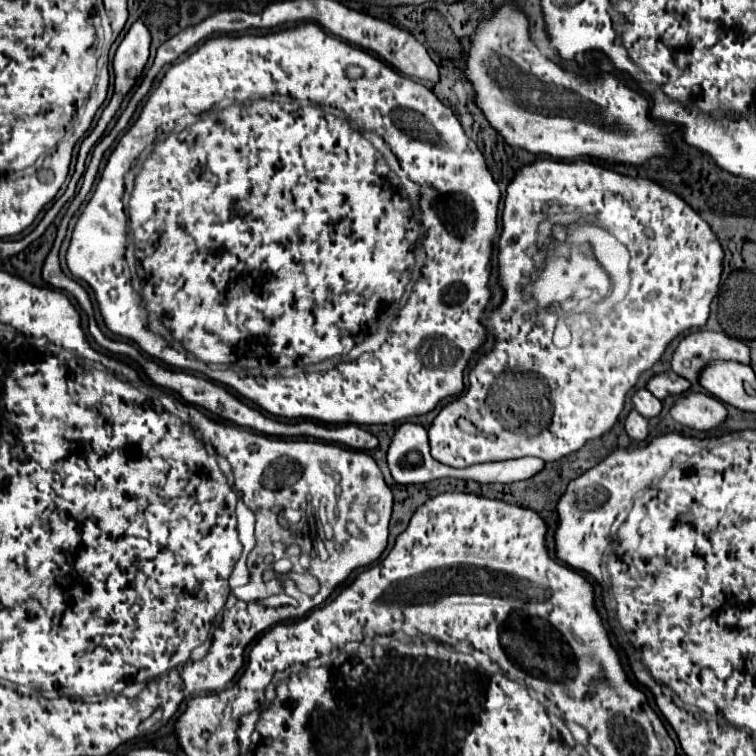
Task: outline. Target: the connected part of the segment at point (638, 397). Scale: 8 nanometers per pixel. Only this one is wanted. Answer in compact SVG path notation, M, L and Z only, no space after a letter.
M640 389L640 391L636 391L636 395L634 395L634 409L636 409L642 417L652 419L652 417L658 417L658 415L660 415L662 403L660 403L652 393L648 393L646 389Z

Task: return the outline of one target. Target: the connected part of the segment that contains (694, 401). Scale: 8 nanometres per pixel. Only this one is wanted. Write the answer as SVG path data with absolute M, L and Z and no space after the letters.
M690 393L686 397L676 399L674 407L670 409L670 415L676 423L684 427L696 431L712 431L726 421L728 411L726 405L712 395Z

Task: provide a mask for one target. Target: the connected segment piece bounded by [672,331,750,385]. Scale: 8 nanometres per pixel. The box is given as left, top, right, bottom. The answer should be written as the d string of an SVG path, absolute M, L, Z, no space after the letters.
M696 331L684 337L682 343L678 345L672 357L672 371L676 371L680 377L696 385L700 381L700 371L718 359L738 361L748 365L750 351L744 343L724 333Z

